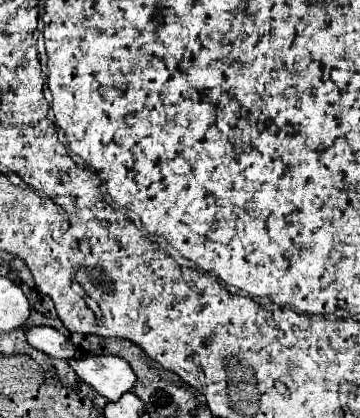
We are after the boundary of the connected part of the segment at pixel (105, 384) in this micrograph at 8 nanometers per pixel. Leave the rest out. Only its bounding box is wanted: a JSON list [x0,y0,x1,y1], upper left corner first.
[70,354,136,402]

